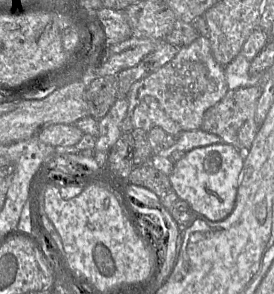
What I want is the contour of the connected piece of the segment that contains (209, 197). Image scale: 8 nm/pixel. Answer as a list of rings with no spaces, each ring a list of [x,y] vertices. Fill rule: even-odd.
[[[222,142],[186,152],[174,164],[168,177],[178,198],[187,202],[195,214],[202,215],[210,221],[221,221],[234,208],[242,168],[241,152],[233,145]]]

